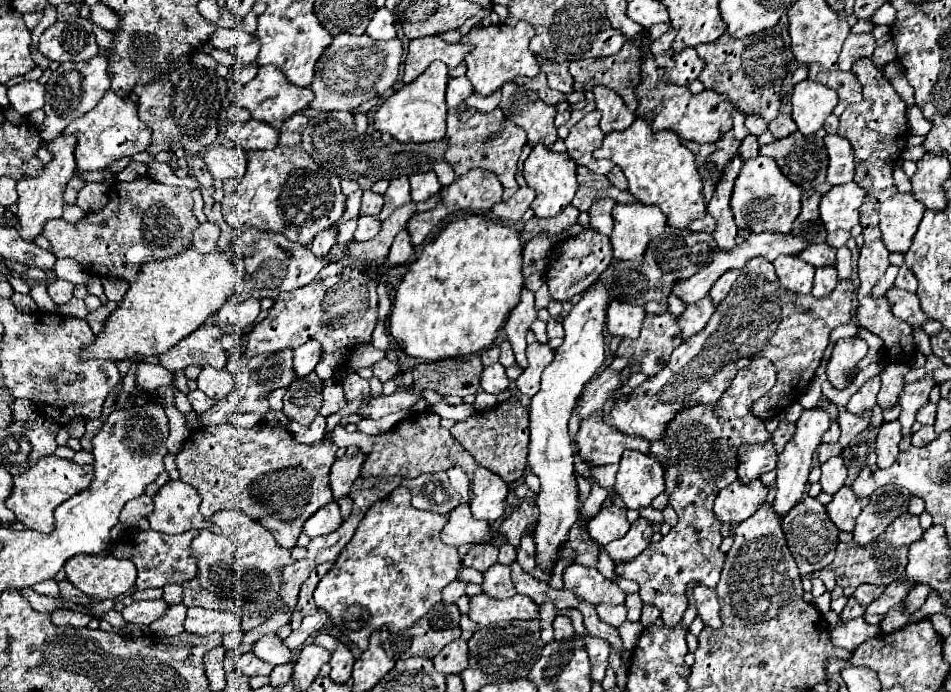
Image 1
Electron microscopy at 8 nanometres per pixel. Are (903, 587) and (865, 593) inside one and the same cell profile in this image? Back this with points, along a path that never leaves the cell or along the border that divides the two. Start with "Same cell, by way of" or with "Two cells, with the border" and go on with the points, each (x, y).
Two cells, with the border (866, 607), (869, 604), (871, 604), (873, 600), (879, 598), (879, 596), (881, 596), (881, 594), (883, 594), (883, 592), (885, 591), (886, 587)

